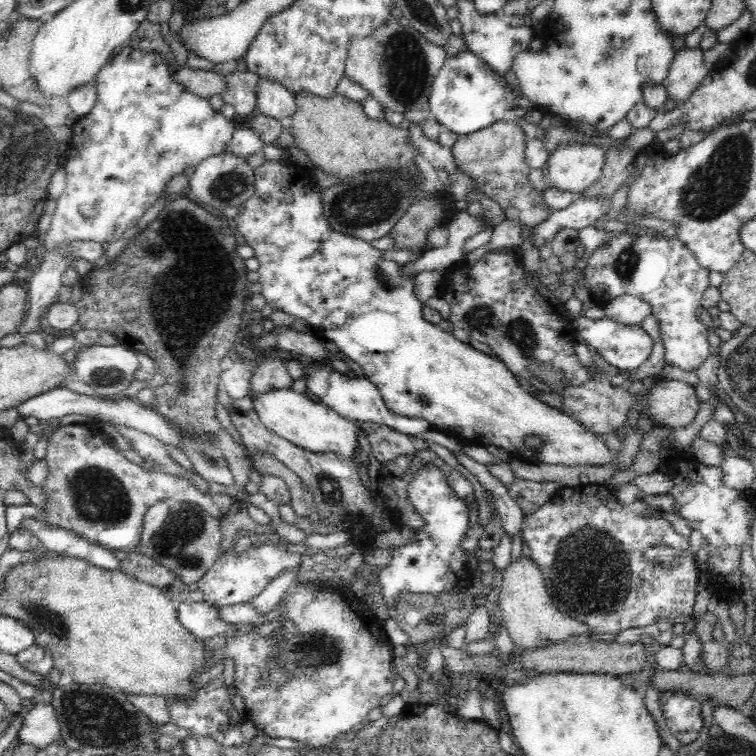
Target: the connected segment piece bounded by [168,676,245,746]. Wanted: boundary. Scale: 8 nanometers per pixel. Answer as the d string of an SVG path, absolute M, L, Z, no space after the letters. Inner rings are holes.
M220 676L212 677L208 687L199 690L198 698L192 700L192 704L172 704L168 708L170 714L170 722L176 724L178 728L185 728L191 734L196 736L202 735L212 737L220 746L226 746L226 730L230 730L230 726L242 726L245 723L238 713L238 710L232 704L229 686L224 685Z

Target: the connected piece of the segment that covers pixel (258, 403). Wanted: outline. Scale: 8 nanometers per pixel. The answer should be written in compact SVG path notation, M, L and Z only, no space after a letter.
M271 390L254 400L255 412L260 421L274 434L312 453L332 453L334 455L352 456L357 448L357 426L326 404L314 403L302 394L286 390Z

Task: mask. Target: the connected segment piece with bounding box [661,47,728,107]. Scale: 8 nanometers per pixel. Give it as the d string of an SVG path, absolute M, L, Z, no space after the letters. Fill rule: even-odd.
M719 47L714 51L705 52L702 48L685 49L674 55L668 76L663 80L662 87L666 89L666 98L674 101L674 107L680 103L687 101L687 98L695 92L697 86L702 82L703 78L711 72L712 66L715 65L716 59L722 55L727 56L728 47Z

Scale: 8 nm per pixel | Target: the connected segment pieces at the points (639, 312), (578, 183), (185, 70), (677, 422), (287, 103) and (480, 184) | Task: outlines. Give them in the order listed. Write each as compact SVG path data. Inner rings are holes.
M620 295L608 301L603 309L604 316L619 323L630 323L636 326L642 325L642 321L651 315L650 305L632 295Z
M592 143L549 146L546 177L552 186L568 192L583 192L600 176L605 150Z
M180 67L176 70L173 80L183 85L194 95L200 95L204 99L220 94L226 90L224 76L214 71L193 70L190 67Z
M660 380L648 398L648 406L658 426L686 427L698 412L694 388L678 380Z
M259 77L257 112L276 119L286 127L295 113L295 96L276 81Z
M514 121L495 122L475 133L458 136L450 151L455 166L476 183L481 195L486 194L496 201L505 216L518 221L521 226L538 226L552 214L552 209L544 201L542 193L528 181L528 171L531 169L525 162L524 136Z

